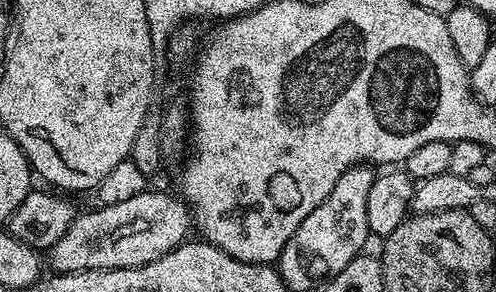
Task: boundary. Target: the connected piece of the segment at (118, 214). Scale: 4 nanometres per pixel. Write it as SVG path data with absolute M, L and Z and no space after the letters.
M145 190L134 198L117 202L116 205L101 205L95 212L75 215L72 226L48 250L48 264L54 267L55 273L63 272L96 272L104 268L143 268L148 262L156 262L171 248L178 247L187 239L186 231L191 231L192 217L185 200L177 195L169 196L166 192Z

